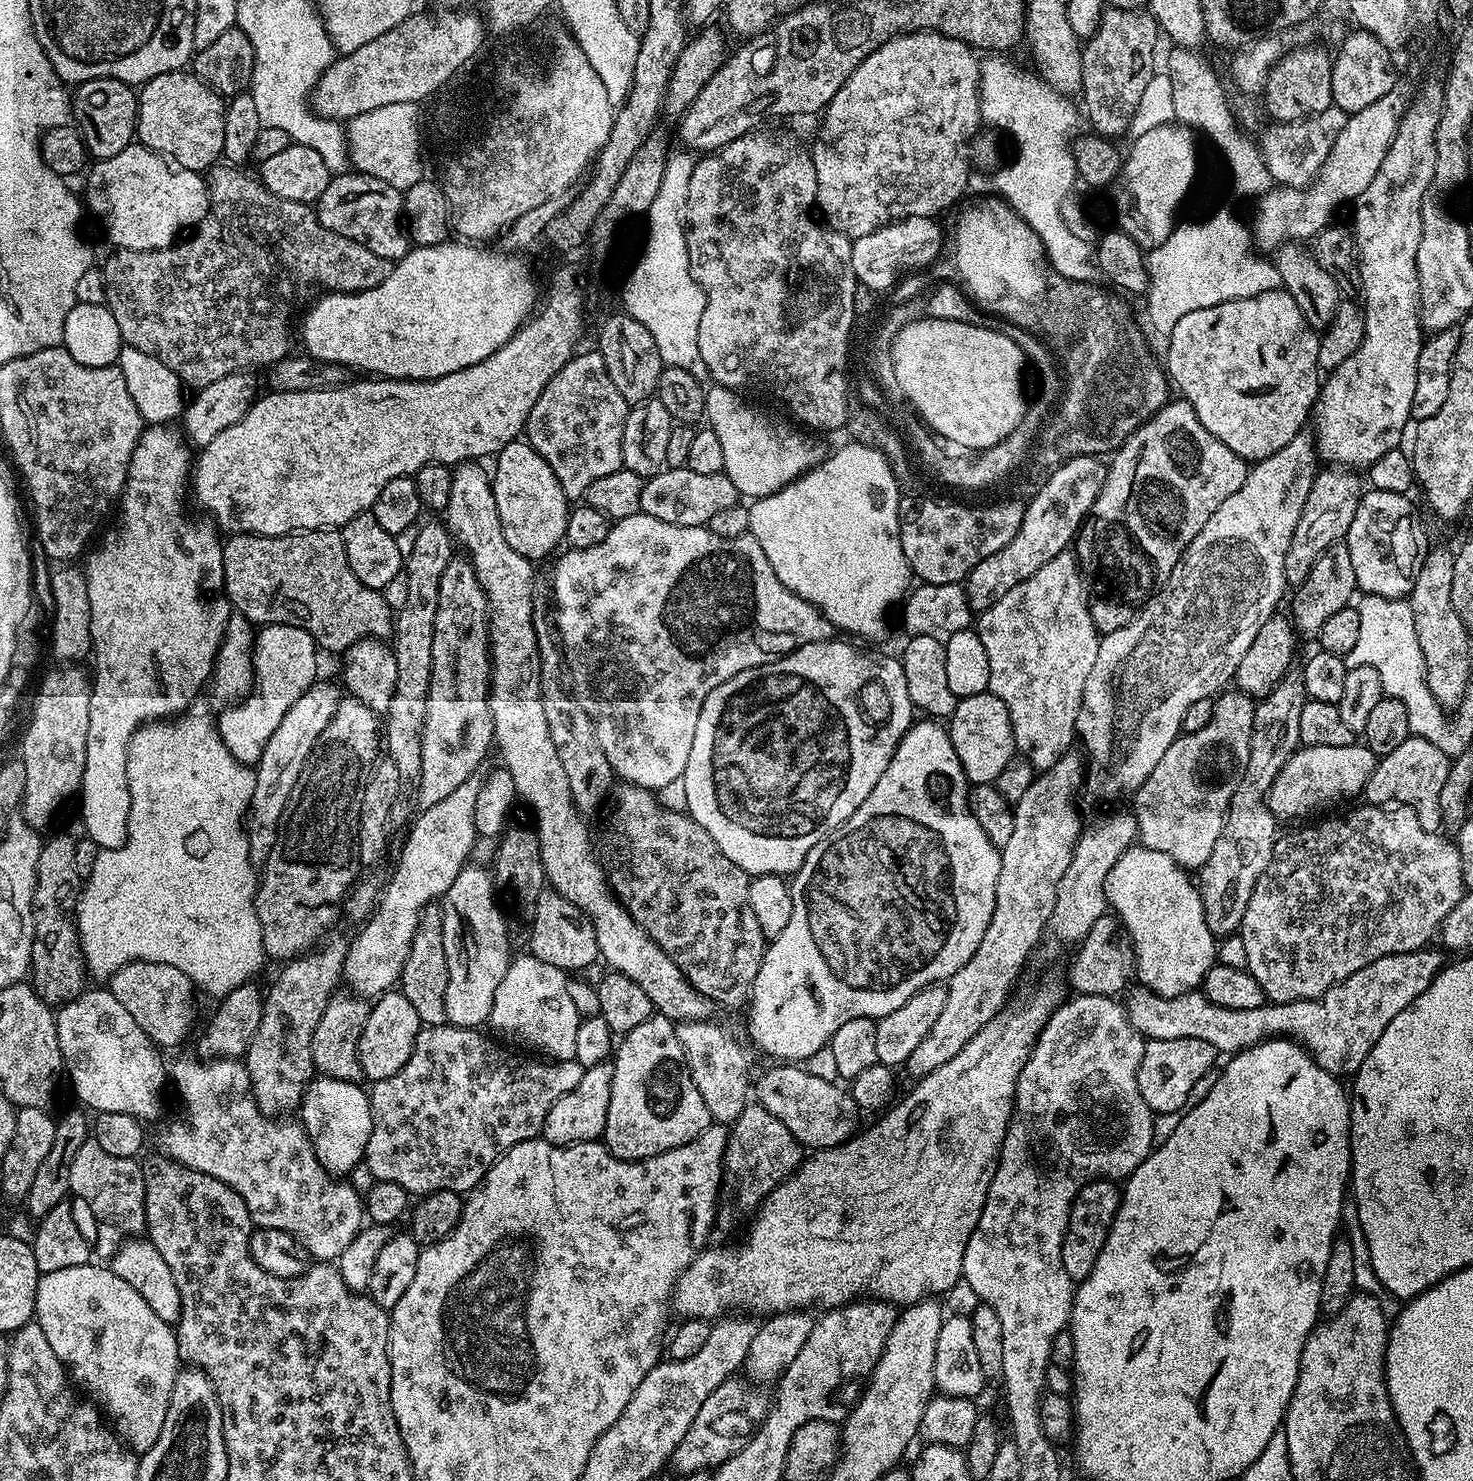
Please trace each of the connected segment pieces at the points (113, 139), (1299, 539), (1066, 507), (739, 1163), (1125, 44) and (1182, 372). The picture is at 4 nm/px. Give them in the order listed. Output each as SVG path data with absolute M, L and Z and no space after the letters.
M94 78L85 84L75 85L70 96L71 119L80 129L80 137L88 148L93 161L114 157L133 143L136 136L136 115L138 114L138 92L133 85L114 78Z
M1328 466L1325 469L1325 472L1324 469L1317 471L1316 481L1312 484L1286 558L1287 583L1292 586L1299 586L1305 580L1314 562L1322 558L1330 545L1341 543L1347 537L1350 522L1354 522L1354 514L1358 514L1362 495L1360 480L1356 477L1359 475L1343 466Z
M1079 456L1067 460L1065 465L1056 469L1050 480L1035 489L1039 499L1030 505L1022 518L1018 534L998 554L990 554L968 576L966 591L968 604L973 613L979 614L992 608L1002 594L1014 590L1018 582L1026 582L1030 574L1042 570L1046 562L1058 554L1069 551L1084 521L1088 519L1094 502L1108 477L1108 469L1103 459L1094 456Z
M748 1103L742 1114L738 1114L736 1121L730 1125L718 1207L714 1213L715 1227L720 1227L724 1232L732 1232L744 1219L747 1221L763 1204L764 1199L800 1167L800 1152L802 1145L774 1114L760 1103Z
M1107 7L1098 30L1082 48L1083 84L1080 91L1088 118L1099 137L1117 138L1129 129L1148 82L1156 73L1156 50L1162 36L1151 13L1130 8Z
M1263 292L1256 297L1193 310L1179 319L1166 344L1166 371L1171 383L1180 387L1179 395L1198 414L1198 422L1202 422L1218 442L1230 446L1234 454L1249 462L1265 460L1305 431L1307 424L1304 423L1308 415L1313 415L1322 387L1322 369L1318 362L1320 336L1288 292Z

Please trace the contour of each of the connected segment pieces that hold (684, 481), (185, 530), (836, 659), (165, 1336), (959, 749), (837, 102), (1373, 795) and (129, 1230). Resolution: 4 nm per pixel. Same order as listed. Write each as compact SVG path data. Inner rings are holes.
M687 466L668 468L656 476L644 480L640 499L640 511L650 514L650 518L660 518L674 526L706 526L714 514L727 510L738 503L738 493L734 482L723 472L718 474L696 474Z
M145 427L118 501L120 529L101 548L93 547L83 557L86 594L90 594L91 655L96 656L96 676L94 672L90 730L86 734L86 766L82 770L78 801L80 820L88 831L85 832L87 839L94 841L101 850L114 844L112 816L124 818L128 815L126 762L132 736L136 729L153 720L183 713L189 707L188 699L203 684L205 687L209 683L230 615L228 597L224 595L222 536L207 519L191 520L184 513L184 495L187 497L190 492L194 456L188 453L185 437L172 428Z
M833 638L810 642L781 656L779 660L742 670L734 674L734 678L722 682L722 686L710 690L706 702L702 702L702 714L698 714L698 727L694 730L694 746L690 746L690 762L686 762L683 774L688 803L686 811L696 819L698 826L702 826L702 830L706 830L706 834L710 834L710 838L714 838L714 842L718 842L718 850L722 850L722 854L726 854L726 858L730 858L730 862L738 865L749 877L766 874L787 877L795 874L802 866L806 854L810 854L810 850L814 850L822 838L842 826L842 822L846 822L850 814L854 814L854 810L866 802L870 790L878 786L878 778L886 774L886 766L890 766L901 738L914 723L914 709L906 690L906 674L899 659L895 655L892 657L883 656L880 652L867 652L866 649L859 648L864 647L859 643L844 640Z
M96 1262L43 1273L36 1291L34 1320L42 1326L46 1342L50 1342L54 1354L58 1354L64 1363L69 1377L77 1385L84 1384L89 1392L87 1395L110 1421L121 1441L137 1454L148 1452L150 1446L158 1442L158 1434L162 1434L170 1394L174 1390L176 1376L182 1370L173 1325L162 1322L162 1318L158 1318L158 1314L146 1306L146 1298L142 1298L142 1294L138 1294L130 1282L122 1282L111 1267L99 1268Z
M990 690L959 697L952 715L947 717L946 727L954 746L954 754L958 754L958 762L962 762L962 770L969 785L993 783L1017 755L1016 736L1012 732L1010 714L1002 698L998 698Z
M908 32L901 33L894 39L887 40L873 54L867 56L847 82L839 88L826 107L821 117L822 124L810 151L815 166L818 181L818 194L816 195L817 209L822 212L821 217L829 228L842 234L849 240L857 240L865 234L870 234L883 225L906 217L937 217L942 210L948 209L956 203L968 188L970 180L970 166L972 167L972 141L979 133L980 119L980 60L975 49L960 39L950 38L940 32Z
M1409 735L1402 746L1398 746L1385 756L1379 757L1374 774L1366 782L1362 796L1365 801L1376 806L1403 806L1412 808L1418 814L1418 822L1422 822L1422 830L1440 832L1442 817L1440 799L1442 798L1442 782L1446 782L1446 774L1450 767L1450 757L1442 752L1433 742L1421 736Z
M94 1138L82 1144L70 1166L71 1195L84 1204L100 1220L105 1220L112 1228L117 1228L128 1238L145 1231L144 1203L146 1186L141 1161L136 1158L117 1158L106 1153Z

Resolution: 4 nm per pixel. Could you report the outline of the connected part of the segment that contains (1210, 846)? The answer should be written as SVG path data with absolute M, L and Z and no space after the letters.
M1221 691L1215 697L1212 720L1206 722L1202 730L1184 732L1177 736L1170 750L1162 754L1162 762L1154 766L1152 773L1134 792L1134 815L1139 843L1150 850L1170 854L1170 858L1174 858L1174 862L1178 862L1185 870L1198 870L1204 865L1206 858L1210 858L1214 851L1214 842L1218 842L1222 834L1222 826L1228 816L1234 792L1238 790L1238 782L1242 782L1242 774L1246 774L1246 766L1250 762L1250 744L1257 701L1242 691L1228 691Z

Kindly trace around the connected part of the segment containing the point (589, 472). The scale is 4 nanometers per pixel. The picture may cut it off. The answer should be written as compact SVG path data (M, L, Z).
M600 351L582 352L573 355L566 366L550 378L546 390L542 390L542 398L538 398L534 410L530 410L526 429L527 443L546 458L564 495L574 502L598 479L623 467L622 433L630 407L622 394L618 394L618 386L610 382Z

